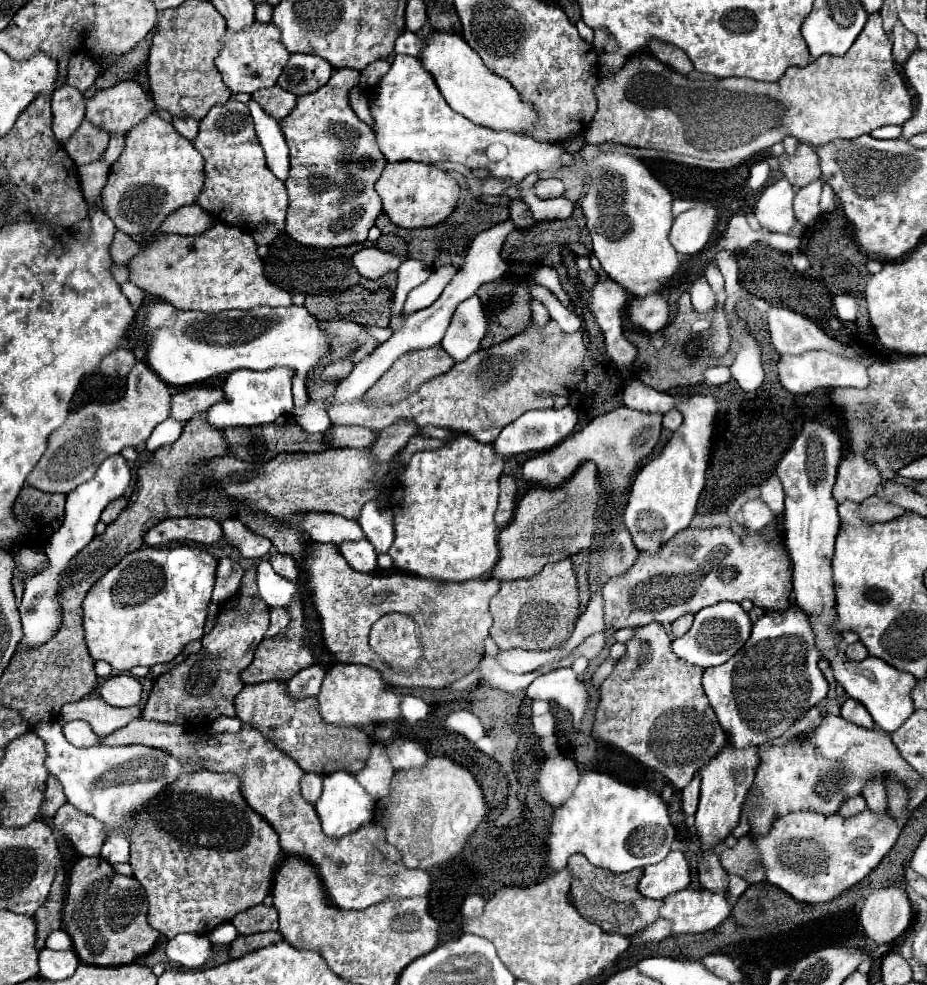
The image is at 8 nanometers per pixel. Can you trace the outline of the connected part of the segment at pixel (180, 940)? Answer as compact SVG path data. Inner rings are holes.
M176 935L168 941L166 955L170 961L182 967L200 967L212 957L212 945L204 935Z

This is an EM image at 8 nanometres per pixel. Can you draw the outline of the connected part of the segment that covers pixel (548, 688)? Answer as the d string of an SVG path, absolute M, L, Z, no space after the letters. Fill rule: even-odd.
M556 669L536 677L528 685L526 695L530 699L556 701L558 705L566 707L576 719L580 719L580 709L586 709L588 703L588 691L582 683L582 677L572 669Z

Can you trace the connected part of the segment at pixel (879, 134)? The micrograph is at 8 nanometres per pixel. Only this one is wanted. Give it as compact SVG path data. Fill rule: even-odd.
M888 125L888 127L882 127L882 129L875 129L871 135L876 139L898 139L900 133L902 133L902 127Z

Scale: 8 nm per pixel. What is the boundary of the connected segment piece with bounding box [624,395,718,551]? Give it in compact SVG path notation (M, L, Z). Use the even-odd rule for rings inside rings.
M692 395L680 399L676 409L684 417L682 427L674 431L662 453L638 471L628 493L624 523L632 535L634 545L640 551L658 551L680 529L686 529L696 513L698 497L704 489L710 457L710 437L718 411L718 401L712 395Z

